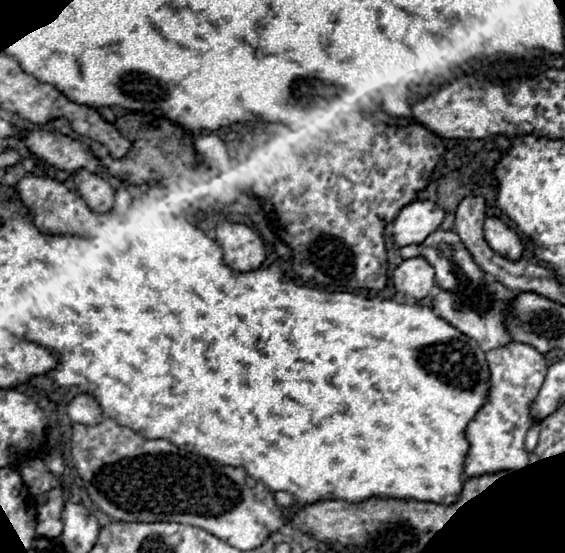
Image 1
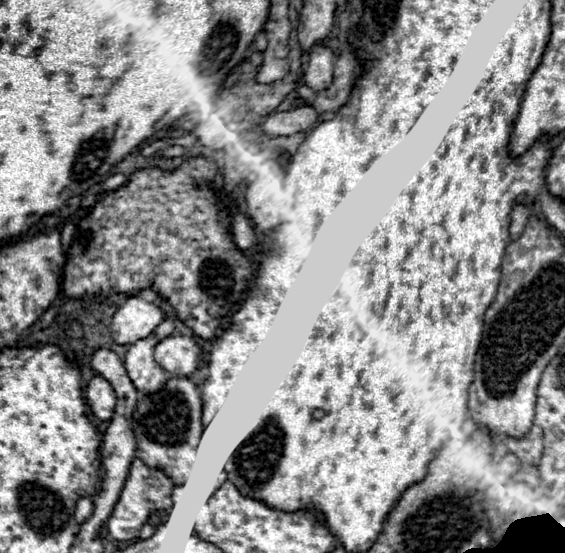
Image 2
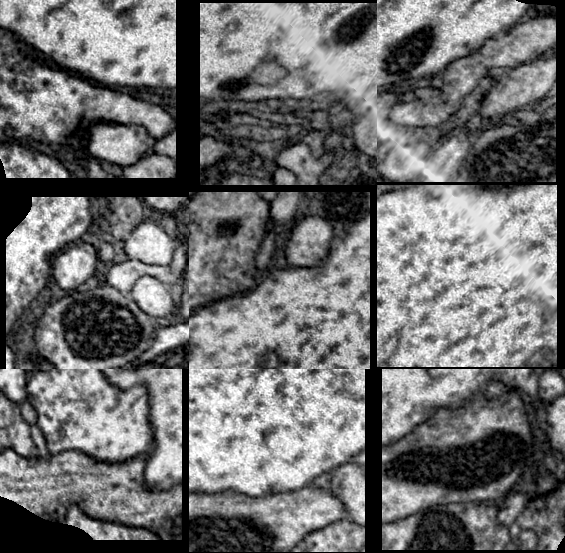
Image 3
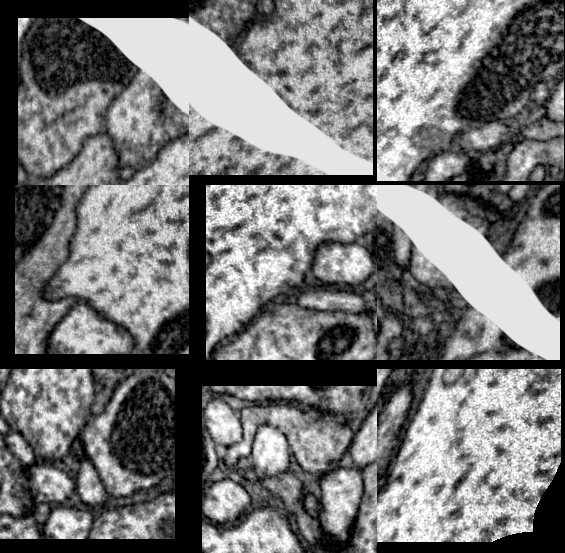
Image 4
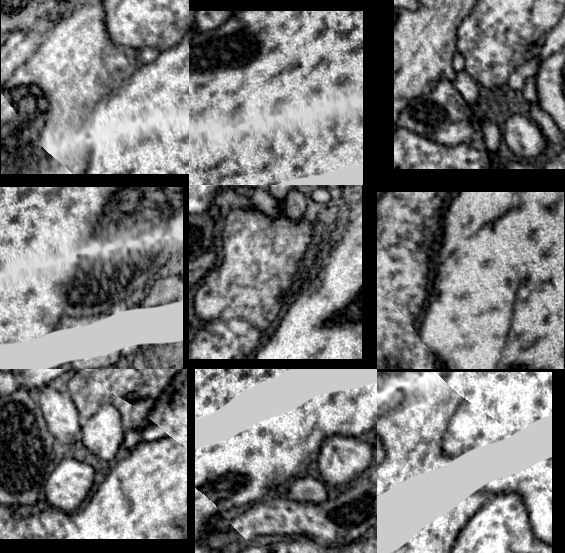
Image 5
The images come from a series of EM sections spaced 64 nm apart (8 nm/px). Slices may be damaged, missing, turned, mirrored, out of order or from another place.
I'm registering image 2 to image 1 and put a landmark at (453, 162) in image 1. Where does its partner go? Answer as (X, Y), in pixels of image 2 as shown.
(71, 316)

